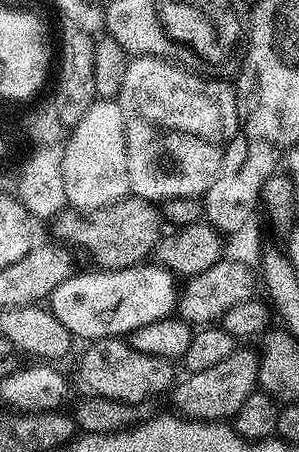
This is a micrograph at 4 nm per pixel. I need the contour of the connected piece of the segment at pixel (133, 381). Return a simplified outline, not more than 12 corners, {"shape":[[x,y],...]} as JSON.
{"shape":[[119,337],[80,357],[89,394],[127,405],[164,392],[177,366]]}

